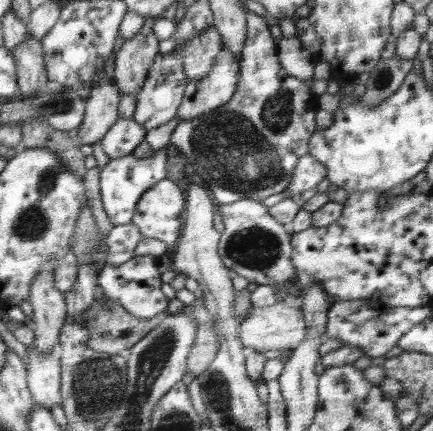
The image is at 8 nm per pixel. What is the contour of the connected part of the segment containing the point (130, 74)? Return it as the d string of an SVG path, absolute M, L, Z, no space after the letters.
M149 18L146 28L133 40L127 40L116 54L115 80L123 95L138 96L141 93L150 77L151 68L161 54L161 39L154 30L157 22L157 18Z

